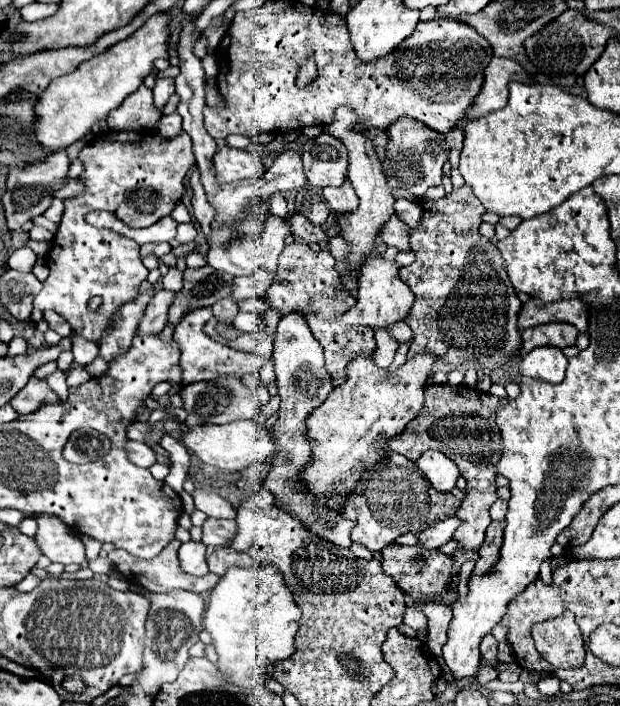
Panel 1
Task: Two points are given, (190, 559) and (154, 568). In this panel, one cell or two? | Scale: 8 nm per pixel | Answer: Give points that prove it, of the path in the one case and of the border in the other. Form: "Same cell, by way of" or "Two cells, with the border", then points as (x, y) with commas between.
Two cells, with the border (182, 543), (181, 548), (178, 552), (178, 558), (180, 561), (181, 569), (194, 576), (205, 576), (207, 573), (210, 572)

